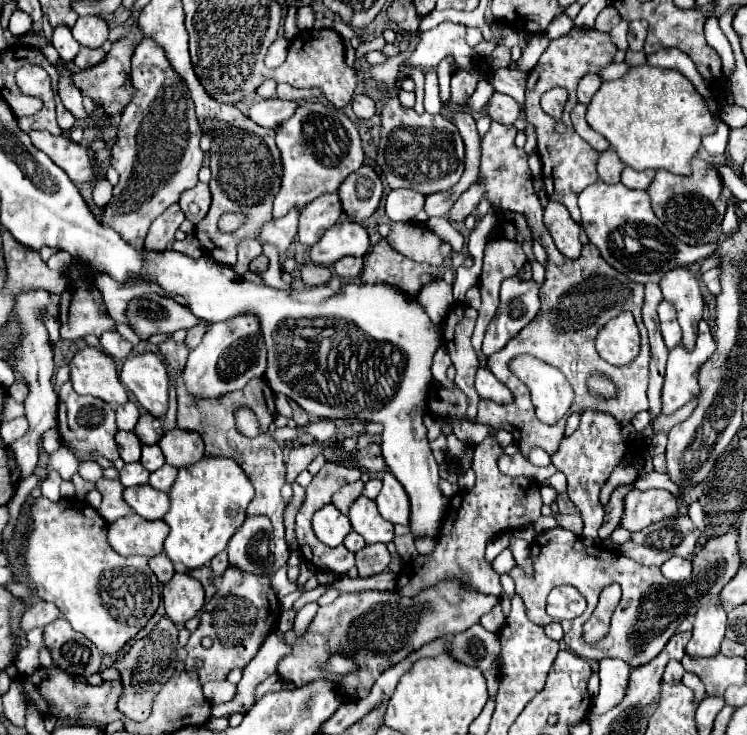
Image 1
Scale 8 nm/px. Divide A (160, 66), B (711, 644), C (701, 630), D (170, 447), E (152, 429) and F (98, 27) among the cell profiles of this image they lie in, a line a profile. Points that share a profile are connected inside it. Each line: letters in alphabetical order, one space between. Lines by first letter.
A
B C
D
E
F

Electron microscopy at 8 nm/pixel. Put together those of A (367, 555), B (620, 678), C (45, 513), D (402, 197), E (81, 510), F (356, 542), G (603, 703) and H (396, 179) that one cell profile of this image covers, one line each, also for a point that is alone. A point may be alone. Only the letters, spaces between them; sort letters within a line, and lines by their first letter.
A
B G
C E
D
F
H

